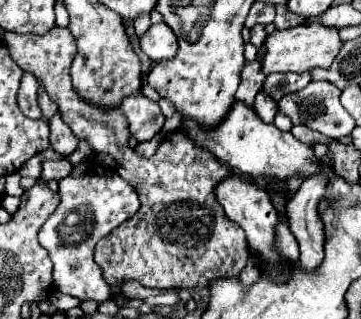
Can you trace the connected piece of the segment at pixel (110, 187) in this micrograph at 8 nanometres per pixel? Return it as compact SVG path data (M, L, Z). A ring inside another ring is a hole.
M95 161L83 163L75 165L65 179L59 179L61 203L41 227L39 243L49 251L49 257L55 265L53 285L57 291L79 299L95 299L101 303L113 297L113 289L109 289L101 267L93 261L93 249L99 239L133 217L141 203L137 191L117 171L107 169Z

